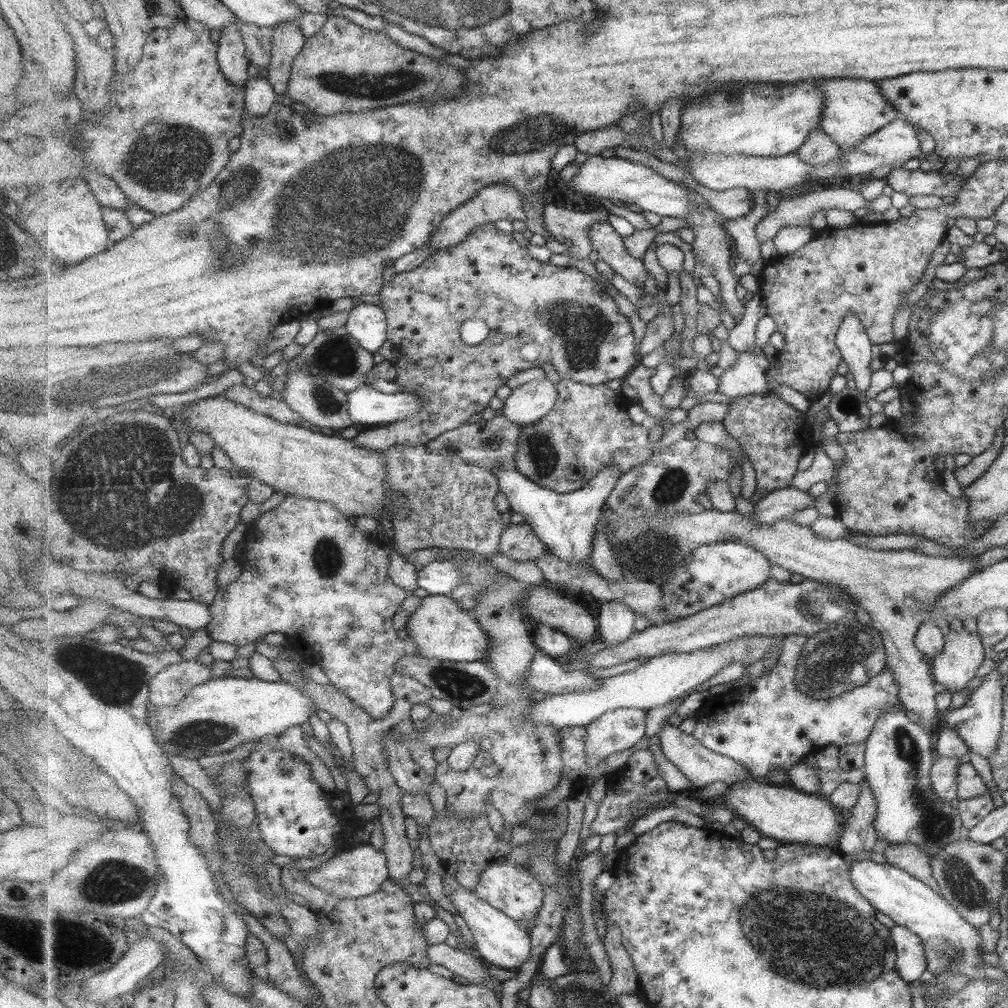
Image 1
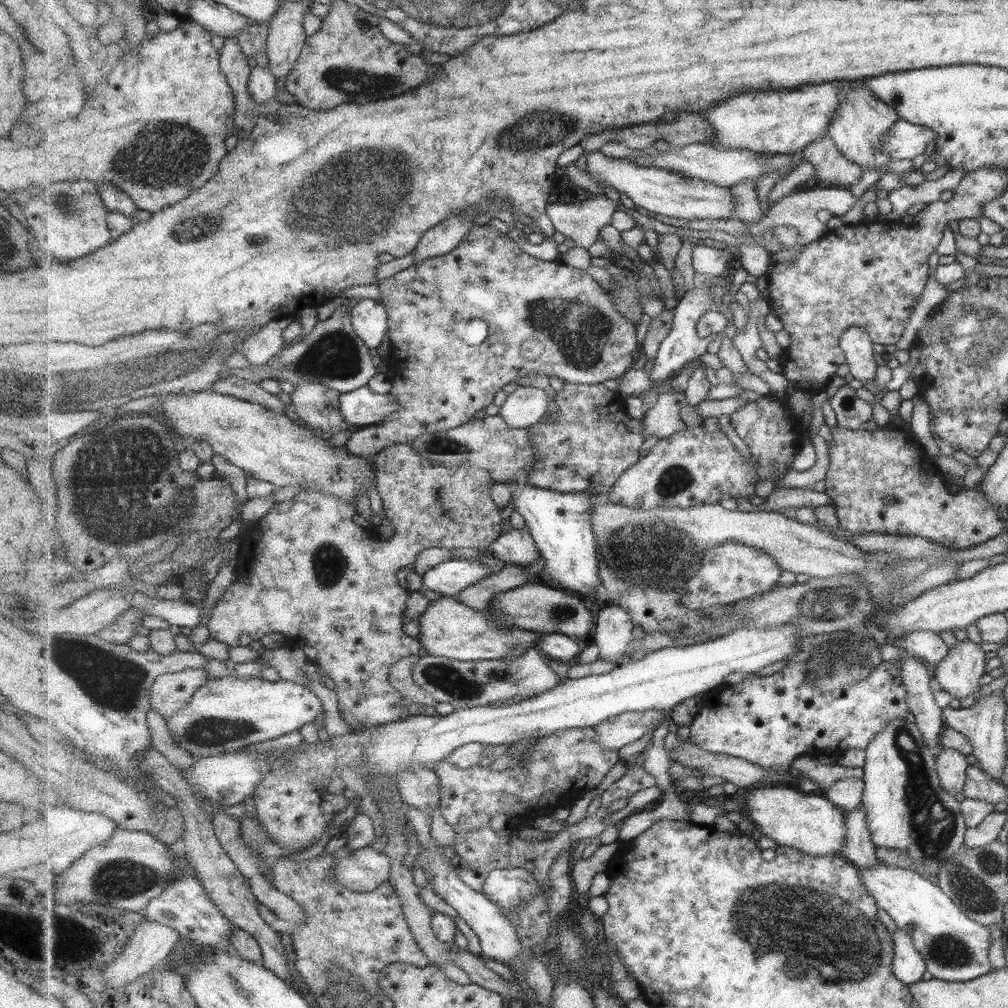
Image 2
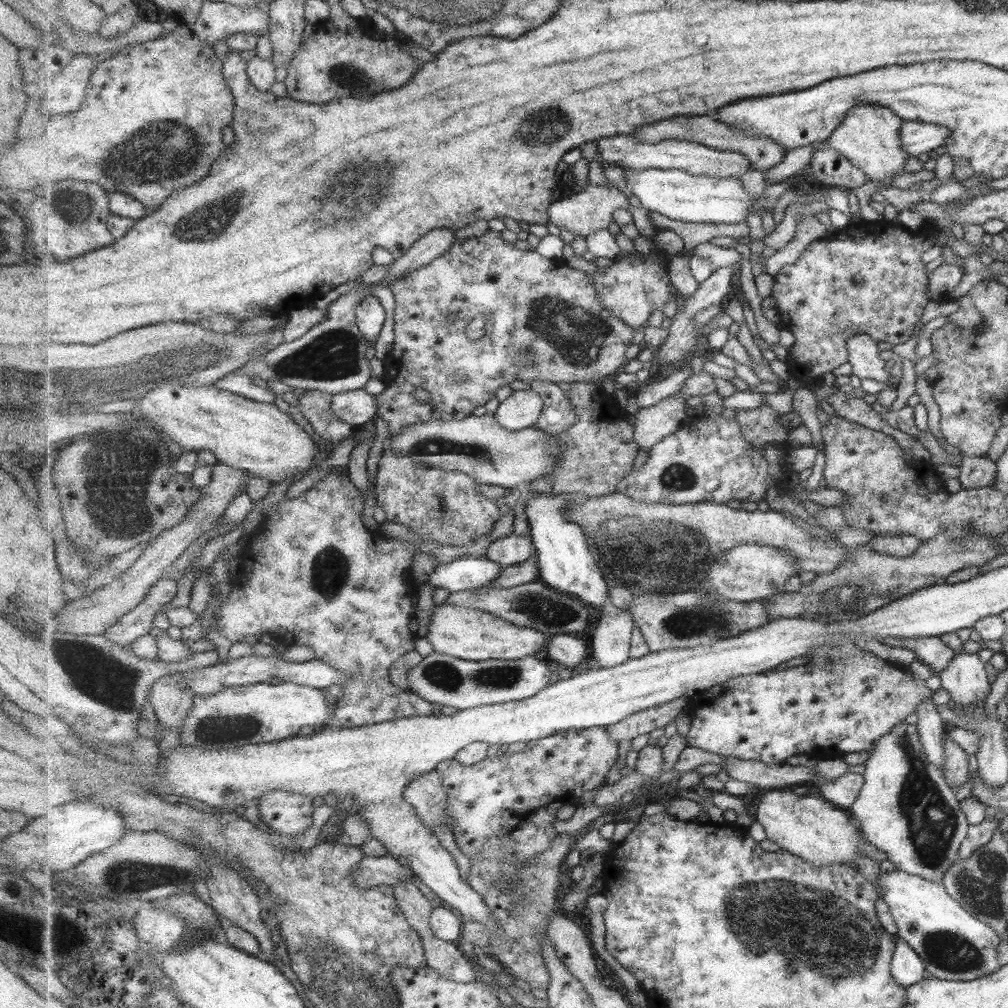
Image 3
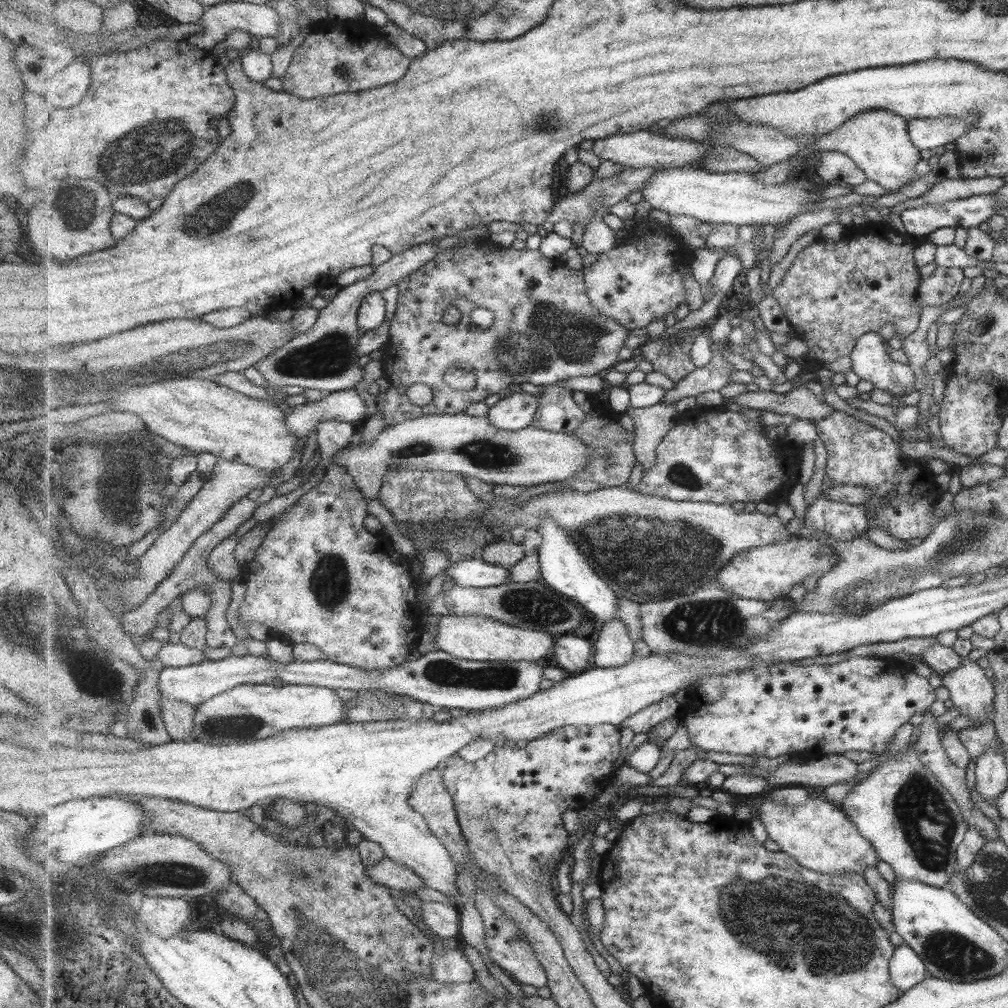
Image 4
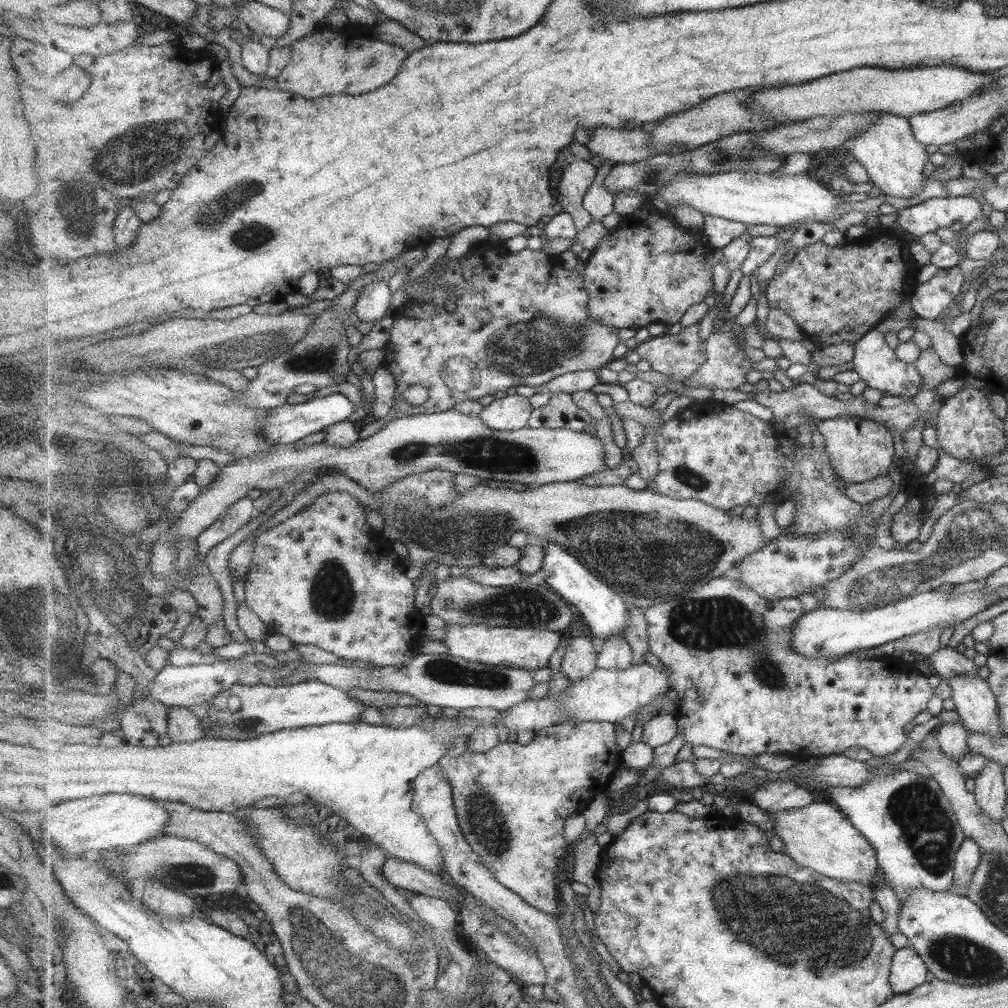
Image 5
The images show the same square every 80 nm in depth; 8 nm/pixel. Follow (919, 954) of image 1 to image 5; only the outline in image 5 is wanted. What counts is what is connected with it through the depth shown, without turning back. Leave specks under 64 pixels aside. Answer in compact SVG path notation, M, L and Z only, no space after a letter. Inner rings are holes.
M903 947L891 961L890 985L895 995L909 992L925 982L927 969L911 947Z

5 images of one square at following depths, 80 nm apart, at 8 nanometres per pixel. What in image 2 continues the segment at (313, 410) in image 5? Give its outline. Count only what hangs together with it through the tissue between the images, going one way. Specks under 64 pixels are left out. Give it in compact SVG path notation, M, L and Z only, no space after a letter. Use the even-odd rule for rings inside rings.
M369 386L342 394L341 402L343 416L353 429L379 425L400 409L394 396L373 392Z

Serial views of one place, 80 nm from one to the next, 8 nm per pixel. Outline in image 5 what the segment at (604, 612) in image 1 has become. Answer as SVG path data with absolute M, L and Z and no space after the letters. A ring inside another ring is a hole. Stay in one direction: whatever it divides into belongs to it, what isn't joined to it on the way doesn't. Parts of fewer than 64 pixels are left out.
M615 635L604 641L597 657L598 668L625 670L634 664L634 650L623 635Z

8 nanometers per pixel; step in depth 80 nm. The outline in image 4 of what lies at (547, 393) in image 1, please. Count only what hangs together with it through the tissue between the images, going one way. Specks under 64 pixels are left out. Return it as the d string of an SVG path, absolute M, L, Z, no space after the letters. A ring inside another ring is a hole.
M524 392L511 393L489 408L487 416L501 430L517 432L532 426L539 407L539 396Z

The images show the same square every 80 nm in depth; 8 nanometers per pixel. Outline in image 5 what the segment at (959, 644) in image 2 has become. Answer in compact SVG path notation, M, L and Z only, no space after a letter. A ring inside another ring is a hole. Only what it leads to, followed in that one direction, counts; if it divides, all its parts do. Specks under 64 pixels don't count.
M955 676L951 680L947 680L947 685L951 689L951 700L954 704L954 710L957 714L957 718L961 722L961 725L965 727L969 734L971 731L974 733L983 733L986 735L999 735L1001 734L1001 727L999 727L998 707L996 697L990 690L989 684L986 680L977 676Z

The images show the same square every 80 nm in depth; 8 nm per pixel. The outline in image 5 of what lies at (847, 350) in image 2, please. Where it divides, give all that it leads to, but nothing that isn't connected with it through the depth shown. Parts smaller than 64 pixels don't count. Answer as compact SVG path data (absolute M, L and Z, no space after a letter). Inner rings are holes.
M875 328L866 332L858 342L853 345L851 367L868 388L879 391L882 396L913 396L921 386L921 377L918 376L913 363L901 362L893 350L885 344L883 333L875 331Z

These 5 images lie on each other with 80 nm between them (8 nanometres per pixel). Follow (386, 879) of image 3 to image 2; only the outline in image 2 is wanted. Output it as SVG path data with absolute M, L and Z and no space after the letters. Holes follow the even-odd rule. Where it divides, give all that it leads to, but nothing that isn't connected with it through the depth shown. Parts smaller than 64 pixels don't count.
M371 847L356 850L354 855L341 860L332 868L332 876L347 890L373 892L390 880L390 855Z

